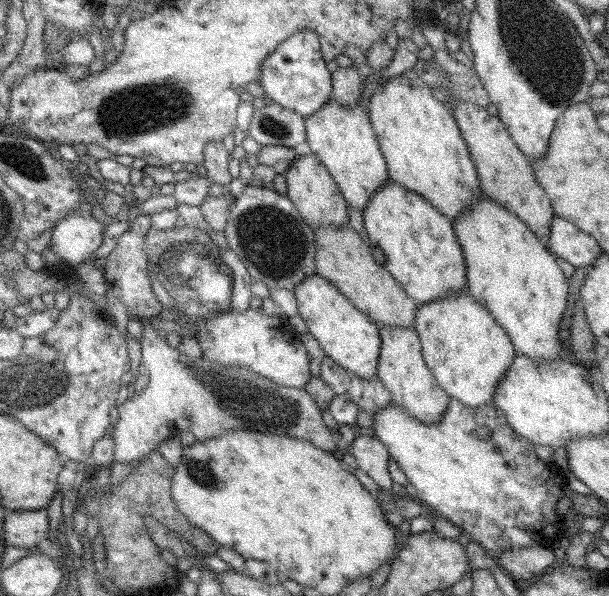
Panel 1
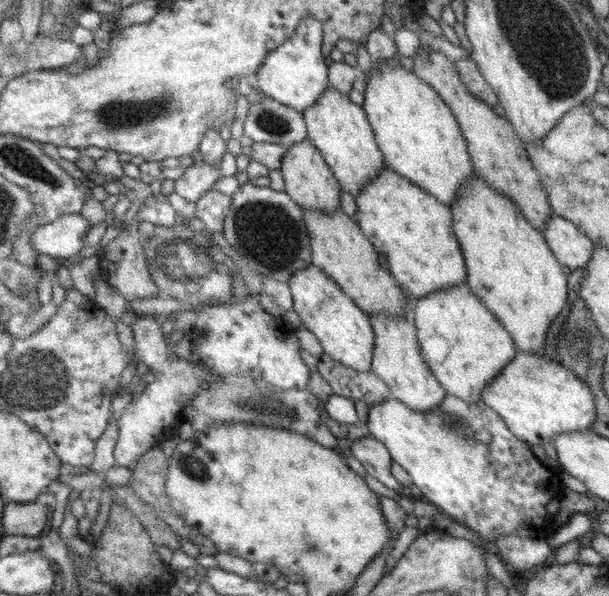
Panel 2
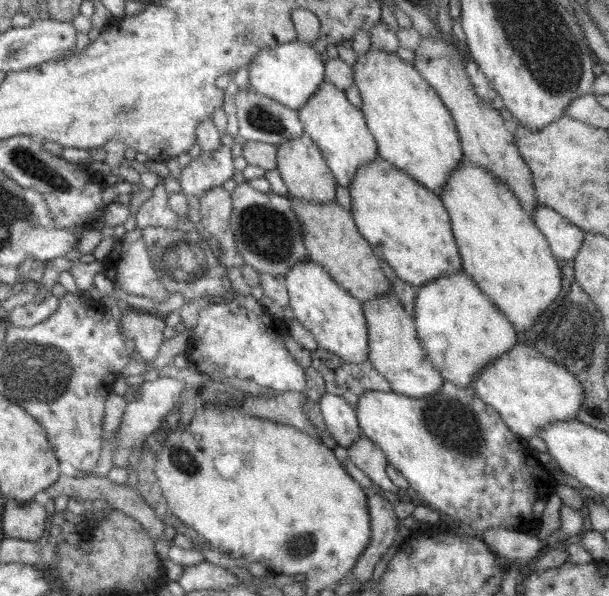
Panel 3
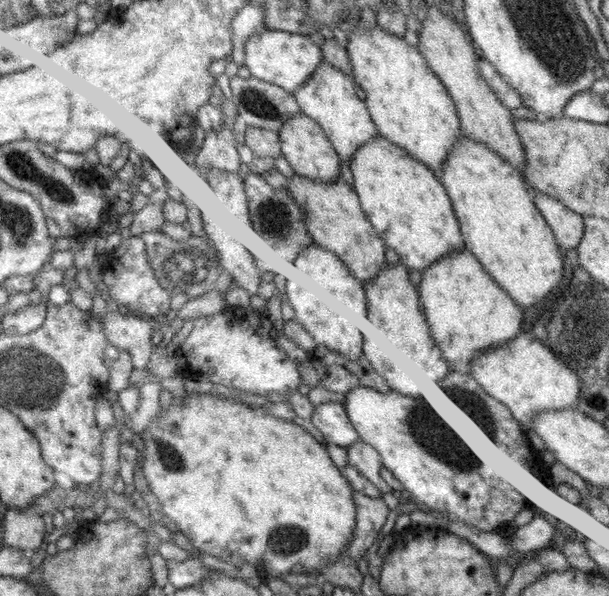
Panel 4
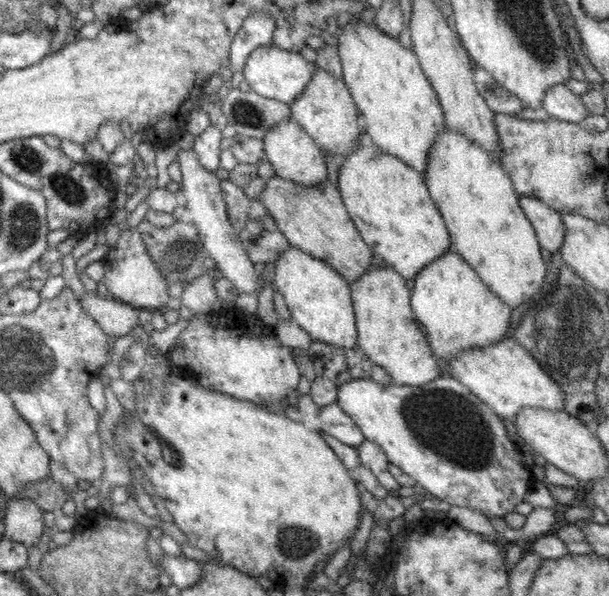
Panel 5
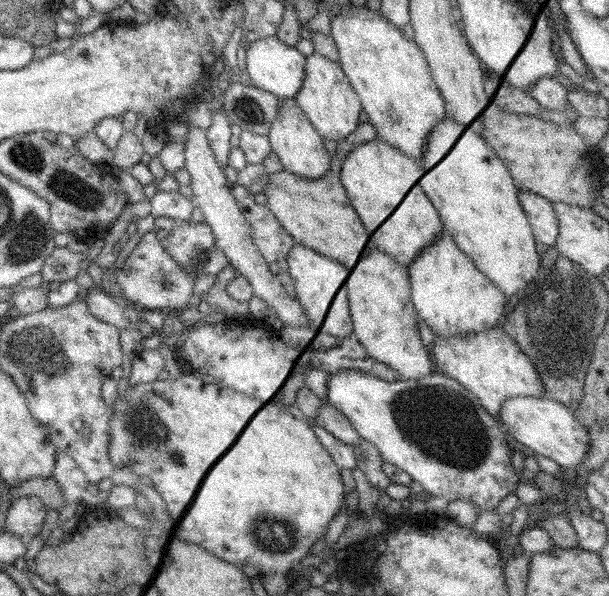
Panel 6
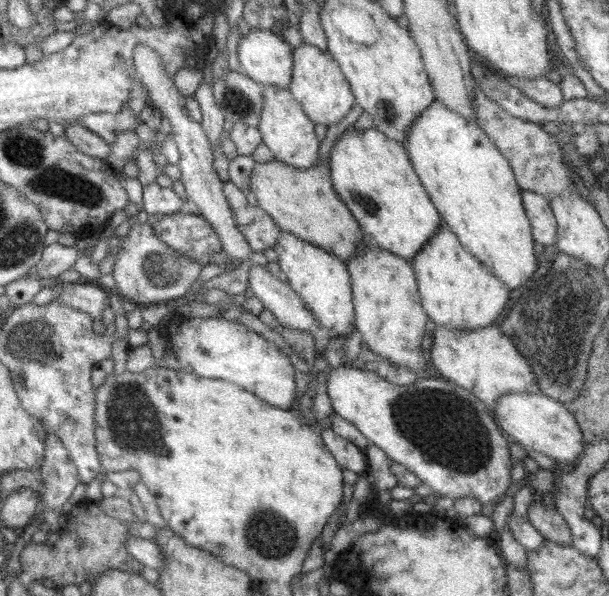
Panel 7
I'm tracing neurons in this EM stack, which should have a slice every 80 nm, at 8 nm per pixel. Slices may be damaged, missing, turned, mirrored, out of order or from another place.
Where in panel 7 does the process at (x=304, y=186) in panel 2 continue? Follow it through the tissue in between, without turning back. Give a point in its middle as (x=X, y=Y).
(x=285, y=130)

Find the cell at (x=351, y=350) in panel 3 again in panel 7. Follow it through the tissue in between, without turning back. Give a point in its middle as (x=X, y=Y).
(x=323, y=282)

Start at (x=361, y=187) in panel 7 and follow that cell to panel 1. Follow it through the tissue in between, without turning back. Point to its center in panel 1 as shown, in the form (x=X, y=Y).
(x=421, y=252)

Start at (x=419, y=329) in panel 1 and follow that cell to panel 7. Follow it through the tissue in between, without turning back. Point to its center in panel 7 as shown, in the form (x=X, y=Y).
(x=458, y=293)

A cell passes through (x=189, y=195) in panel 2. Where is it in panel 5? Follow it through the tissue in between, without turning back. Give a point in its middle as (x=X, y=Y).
(x=207, y=145)

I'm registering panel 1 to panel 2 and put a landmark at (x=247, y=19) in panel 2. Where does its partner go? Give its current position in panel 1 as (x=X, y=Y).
(x=242, y=19)

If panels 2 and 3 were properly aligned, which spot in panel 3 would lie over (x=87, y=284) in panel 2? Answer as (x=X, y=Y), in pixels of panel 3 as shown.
(x=90, y=285)

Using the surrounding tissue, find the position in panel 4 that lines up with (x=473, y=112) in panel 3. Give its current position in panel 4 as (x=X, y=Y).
(x=481, y=107)

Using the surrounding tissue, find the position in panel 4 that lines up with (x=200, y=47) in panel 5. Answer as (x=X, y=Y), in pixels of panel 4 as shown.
(x=196, y=30)

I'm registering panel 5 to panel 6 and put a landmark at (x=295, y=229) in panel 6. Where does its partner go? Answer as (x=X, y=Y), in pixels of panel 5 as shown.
(x=282, y=224)

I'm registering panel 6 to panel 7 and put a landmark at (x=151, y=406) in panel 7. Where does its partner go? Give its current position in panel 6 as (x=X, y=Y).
(x=158, y=411)

